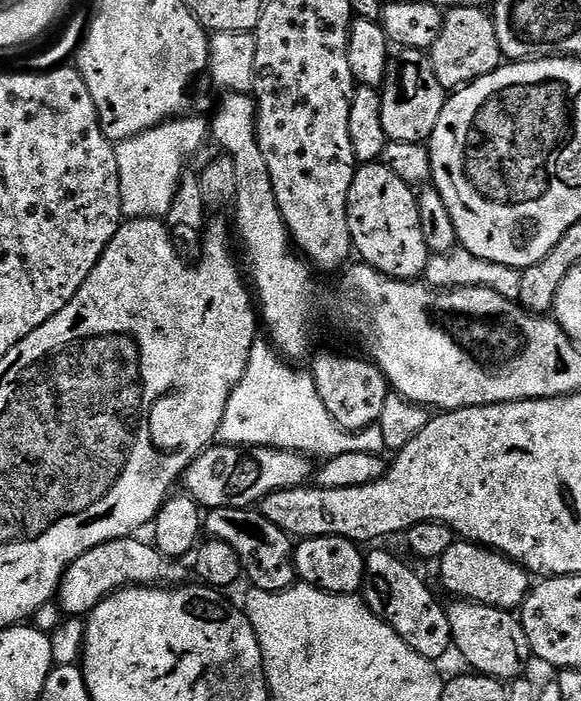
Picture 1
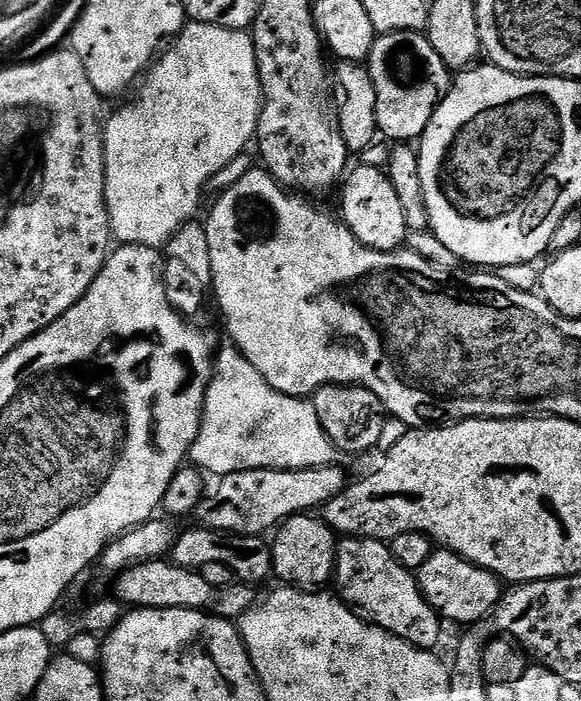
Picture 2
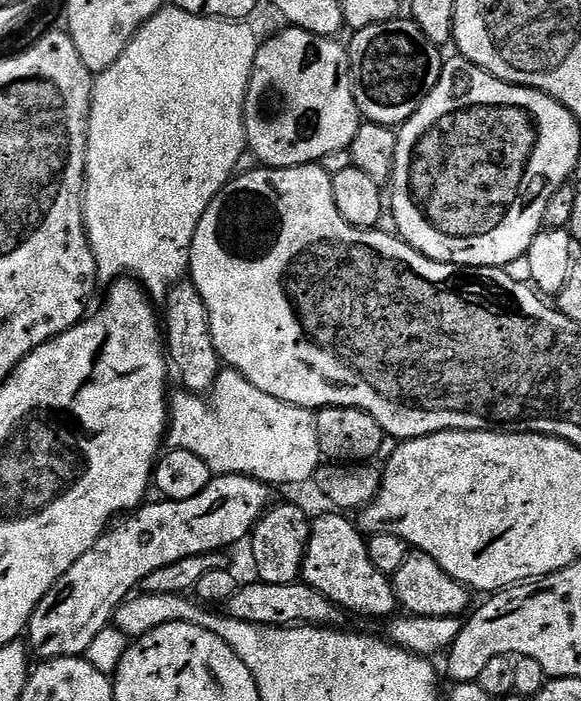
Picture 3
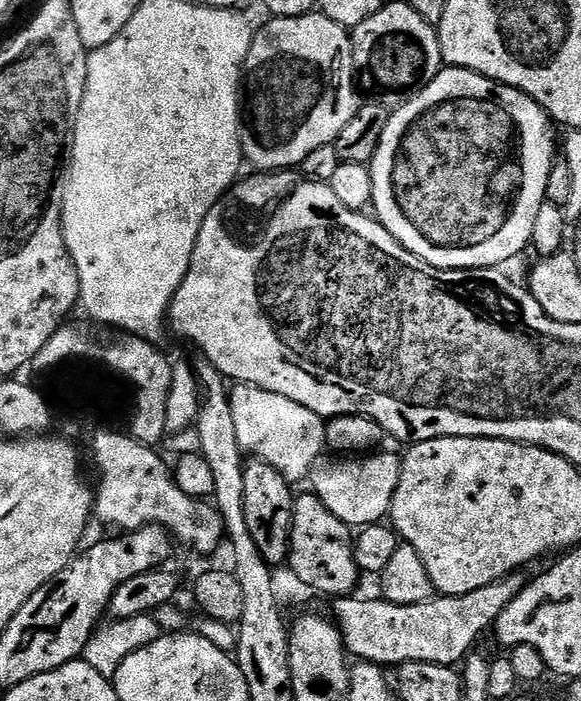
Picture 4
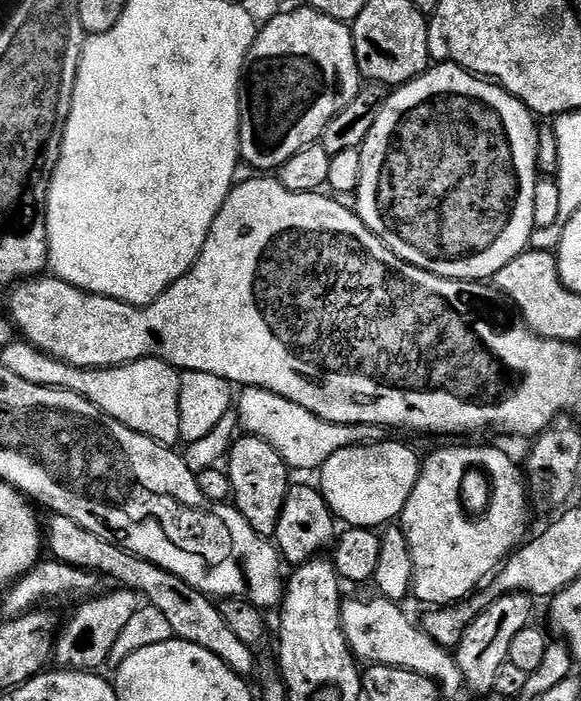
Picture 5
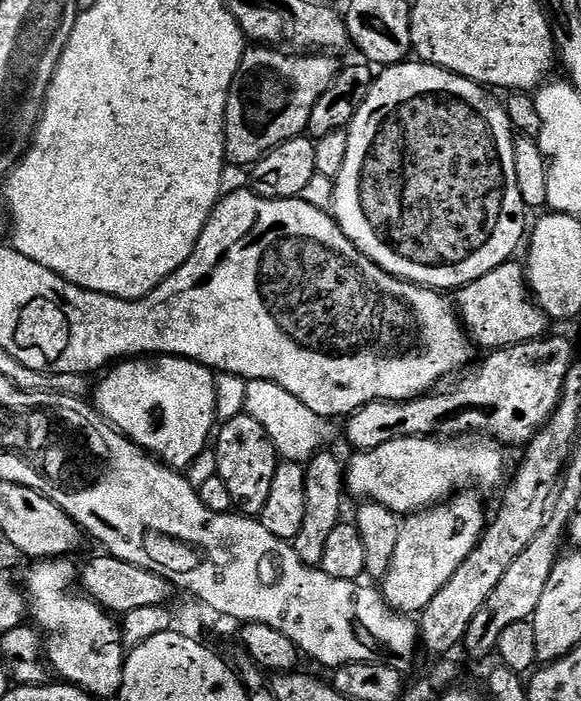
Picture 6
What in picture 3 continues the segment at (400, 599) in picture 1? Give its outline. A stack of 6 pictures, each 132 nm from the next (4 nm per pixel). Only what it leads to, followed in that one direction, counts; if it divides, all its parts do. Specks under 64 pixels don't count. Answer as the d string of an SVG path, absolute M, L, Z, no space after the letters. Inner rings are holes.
M331 510L325 516L315 517L312 520L312 533L308 539L308 550L304 555L303 579L312 588L319 588L321 594L333 605L340 608L349 608L352 612L361 612L364 616L388 616L398 608L396 589L392 586L390 577L382 572L374 564L368 553L368 542L365 533L360 533L350 521L347 515L339 511Z

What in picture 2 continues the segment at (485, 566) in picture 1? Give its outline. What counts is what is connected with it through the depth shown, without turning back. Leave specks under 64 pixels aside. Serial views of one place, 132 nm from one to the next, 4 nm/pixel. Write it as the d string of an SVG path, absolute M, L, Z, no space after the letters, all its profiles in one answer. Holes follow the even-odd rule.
M433 550L430 558L426 558L426 562L418 569L418 583L420 593L440 617L463 626L475 626L481 620L489 619L502 595L499 576L447 550Z

